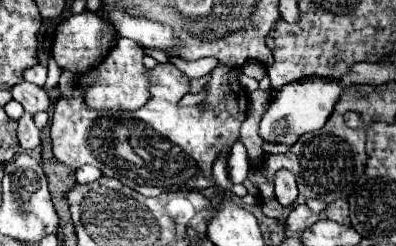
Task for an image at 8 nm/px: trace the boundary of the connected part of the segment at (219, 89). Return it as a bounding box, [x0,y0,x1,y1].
[50,63,246,197]

